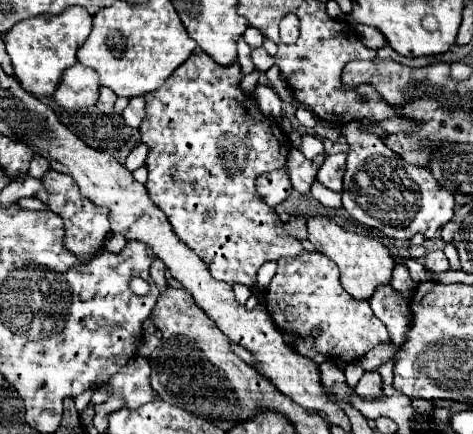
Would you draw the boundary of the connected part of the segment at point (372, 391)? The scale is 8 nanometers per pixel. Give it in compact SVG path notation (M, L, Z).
M371 371L371 373L365 373L361 377L361 381L357 383L355 387L357 395L361 399L379 399L381 393L383 393L383 381L381 381L381 375L377 371Z

